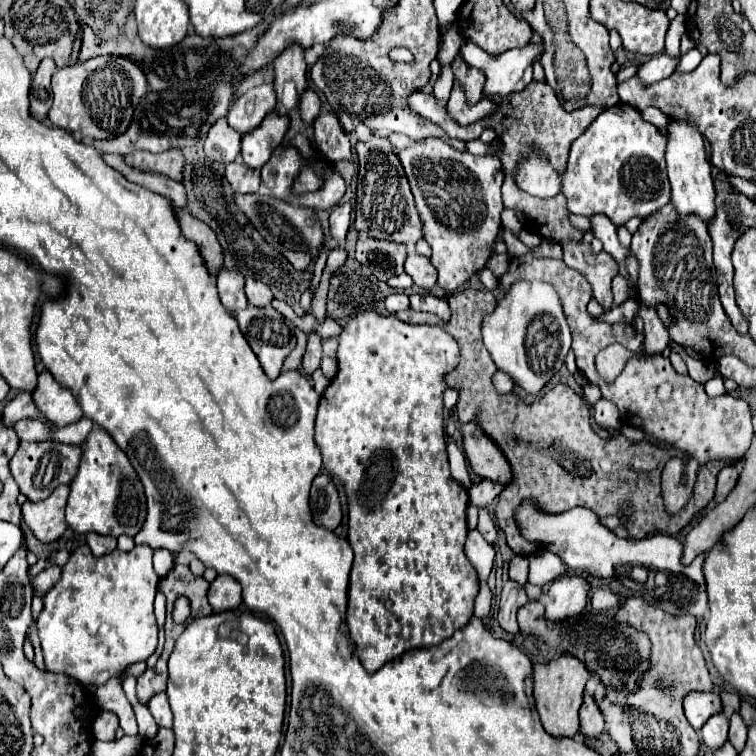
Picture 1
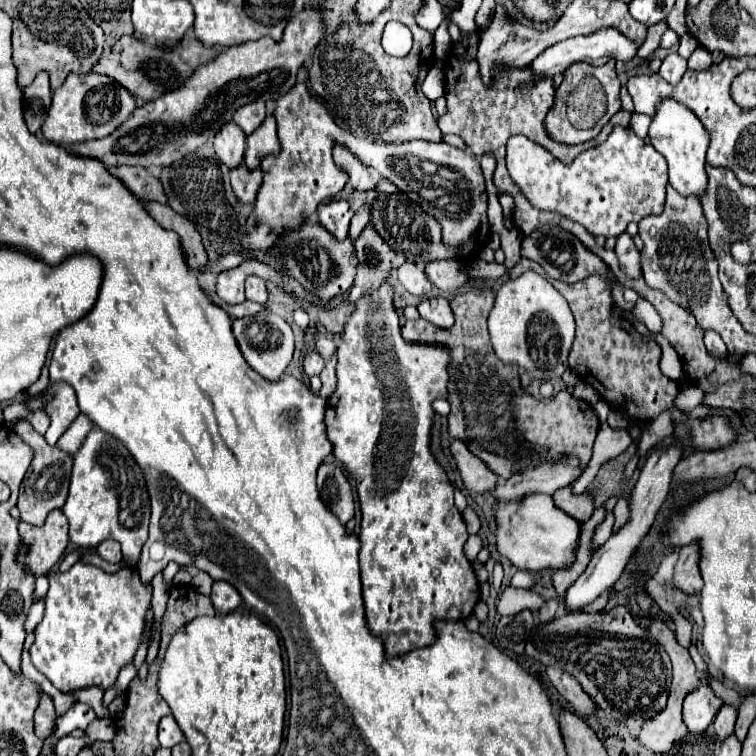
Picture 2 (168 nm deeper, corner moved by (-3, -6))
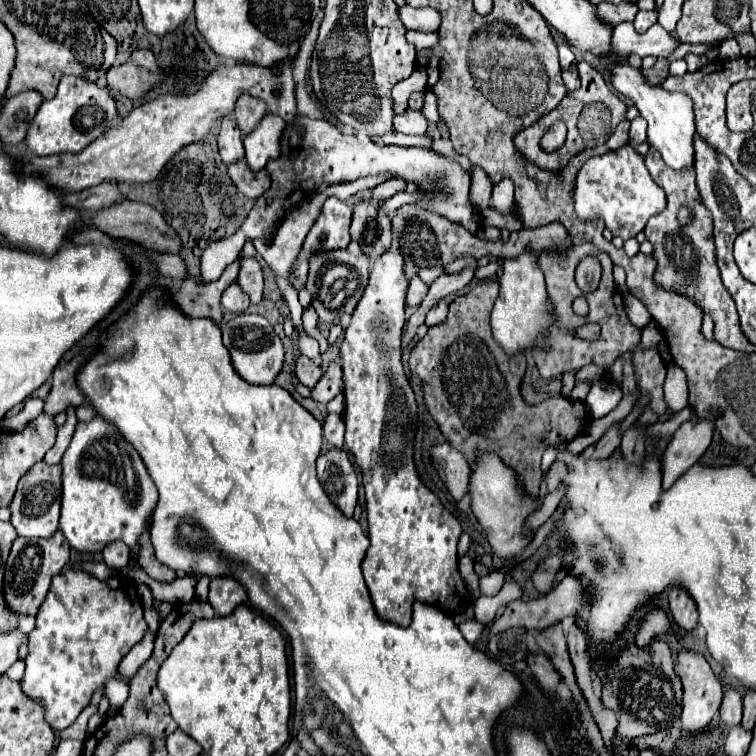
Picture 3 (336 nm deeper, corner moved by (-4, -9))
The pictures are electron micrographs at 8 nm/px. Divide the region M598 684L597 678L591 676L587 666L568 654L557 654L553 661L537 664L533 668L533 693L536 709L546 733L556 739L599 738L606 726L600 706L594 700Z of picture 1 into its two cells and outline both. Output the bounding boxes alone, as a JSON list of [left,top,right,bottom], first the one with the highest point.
[[533,654,591,738],[579,676,606,739]]

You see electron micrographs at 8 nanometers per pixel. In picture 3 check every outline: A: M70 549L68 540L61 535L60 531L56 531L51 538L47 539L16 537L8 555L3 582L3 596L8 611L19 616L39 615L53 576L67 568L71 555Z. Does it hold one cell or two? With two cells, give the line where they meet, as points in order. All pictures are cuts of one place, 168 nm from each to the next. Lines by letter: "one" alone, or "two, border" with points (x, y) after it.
A: one

